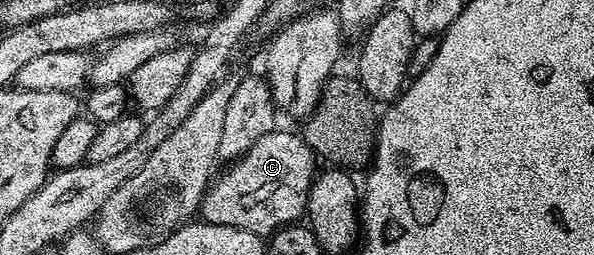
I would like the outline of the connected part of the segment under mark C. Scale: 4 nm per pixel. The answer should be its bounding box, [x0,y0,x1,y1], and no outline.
[199,132,319,235]

